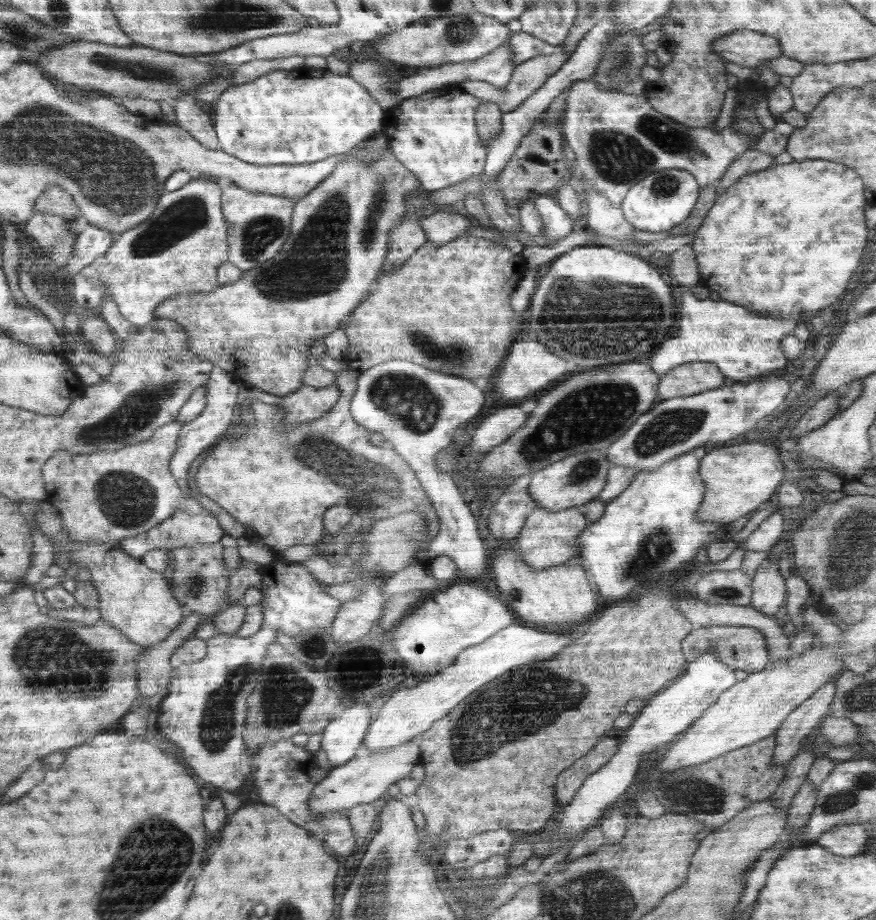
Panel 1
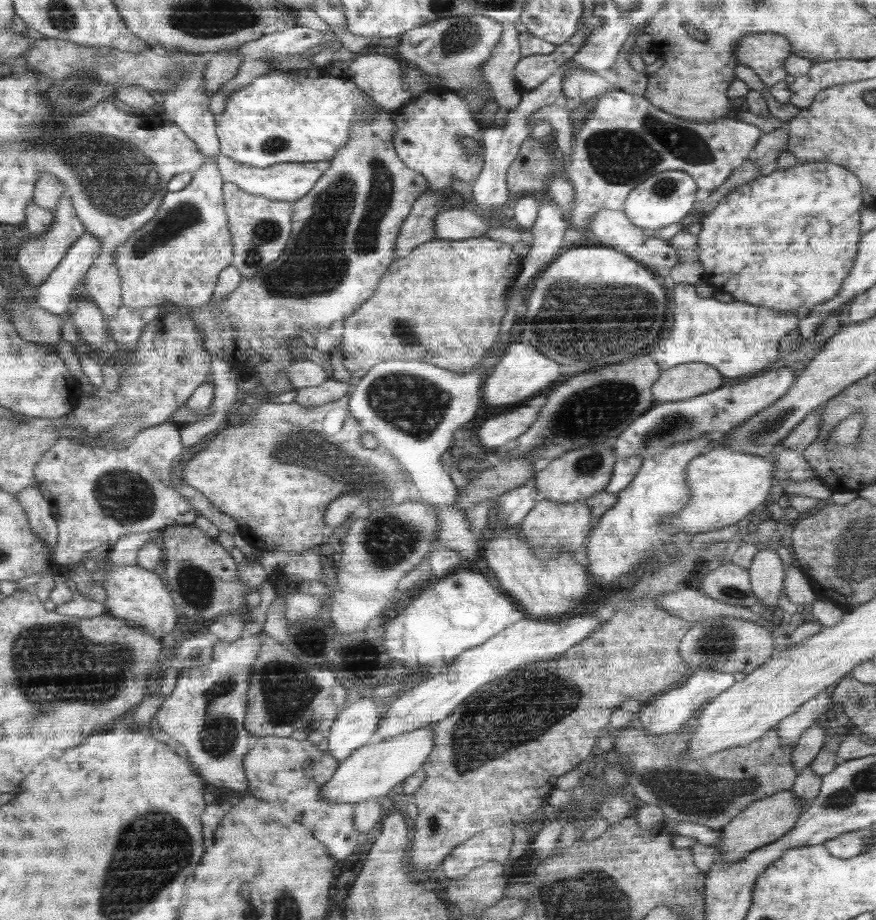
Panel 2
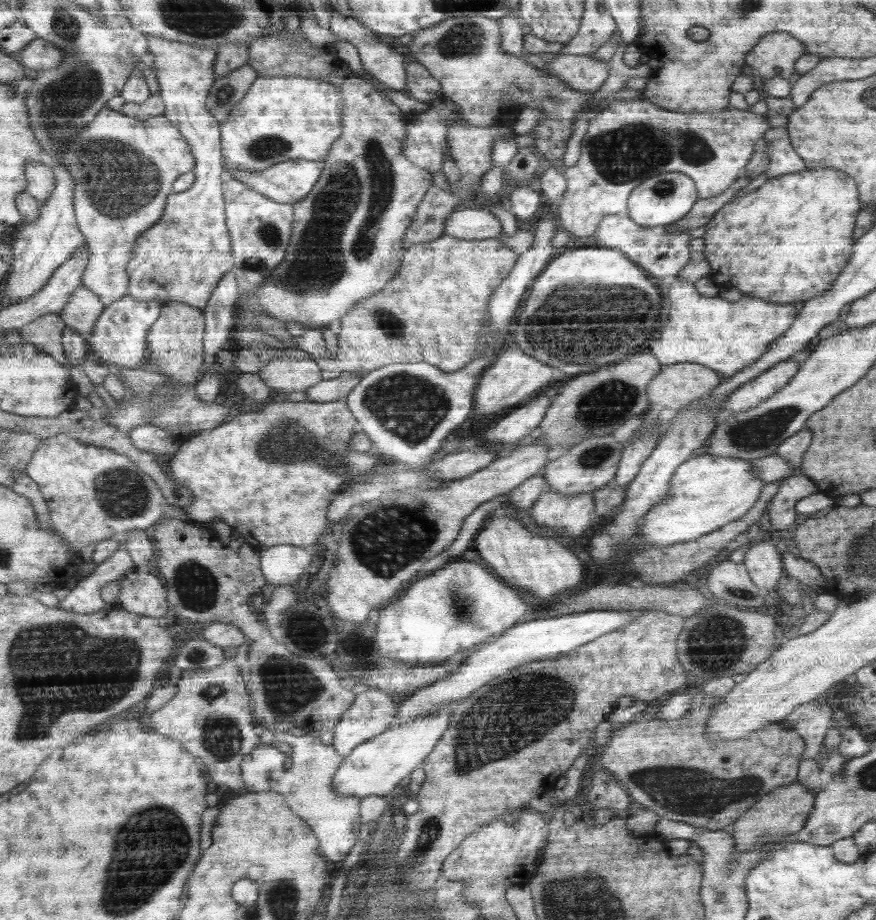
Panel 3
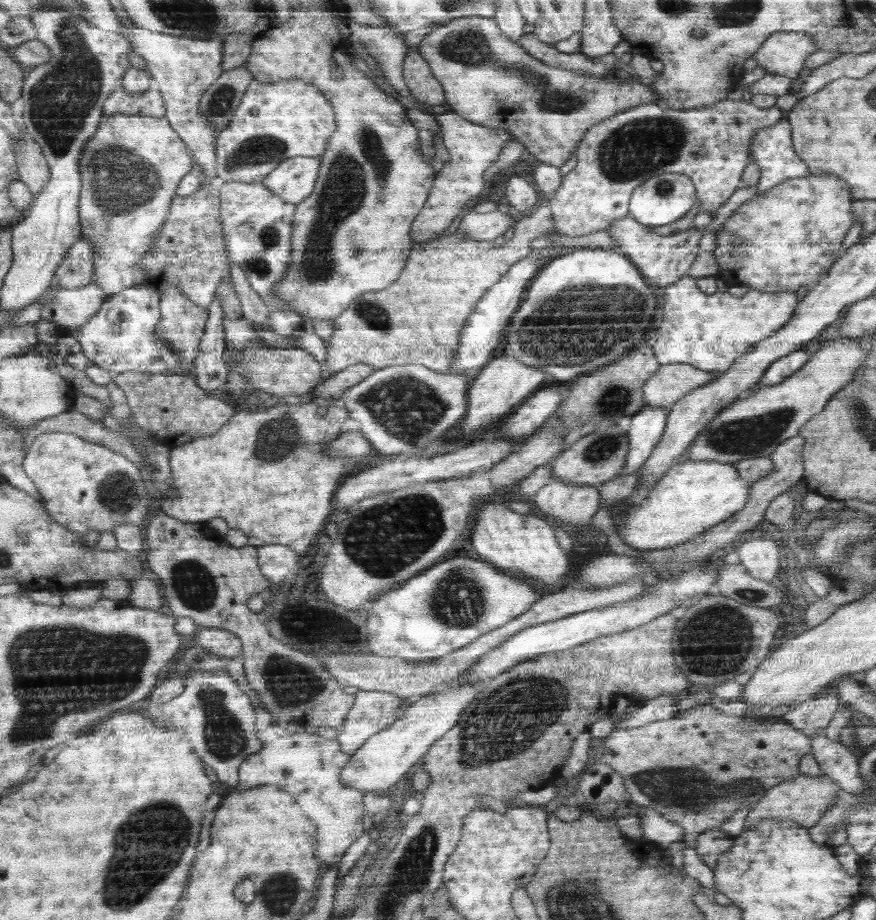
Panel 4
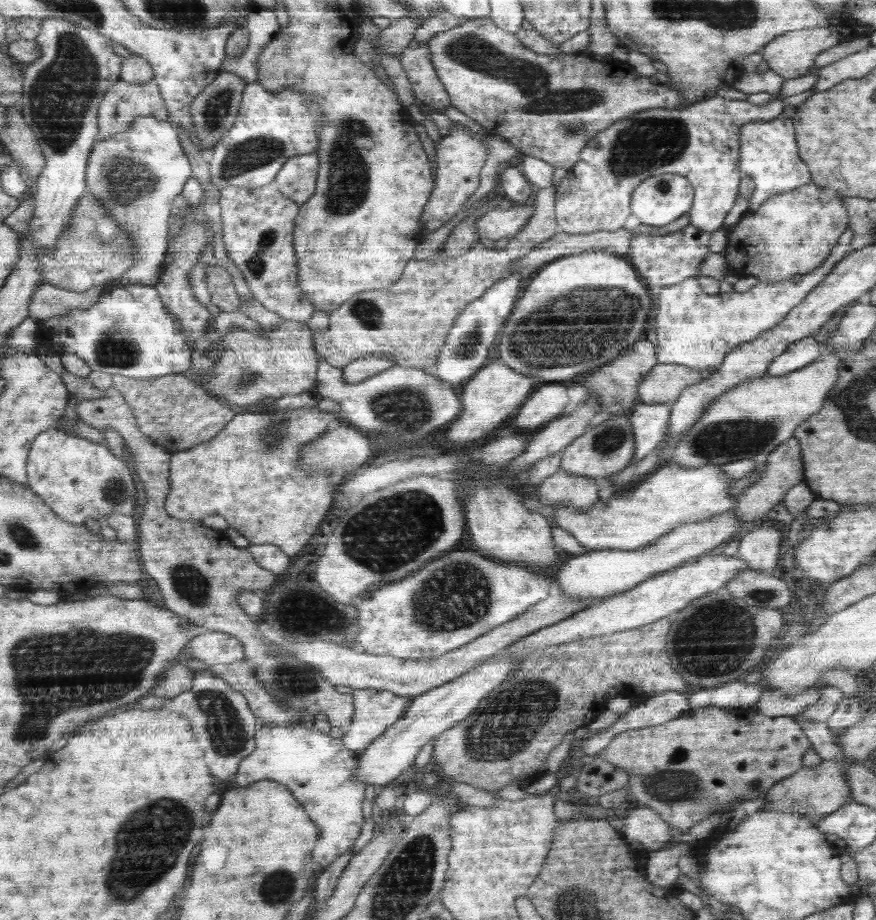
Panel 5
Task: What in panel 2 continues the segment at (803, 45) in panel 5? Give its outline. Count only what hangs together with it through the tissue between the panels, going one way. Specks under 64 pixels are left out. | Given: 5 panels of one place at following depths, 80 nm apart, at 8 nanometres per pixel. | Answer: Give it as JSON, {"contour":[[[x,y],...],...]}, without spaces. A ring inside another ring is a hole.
{"contour":[[[776,33],[743,36],[735,48],[737,62],[755,70],[768,89],[789,75],[783,64],[792,54],[788,39]]]}

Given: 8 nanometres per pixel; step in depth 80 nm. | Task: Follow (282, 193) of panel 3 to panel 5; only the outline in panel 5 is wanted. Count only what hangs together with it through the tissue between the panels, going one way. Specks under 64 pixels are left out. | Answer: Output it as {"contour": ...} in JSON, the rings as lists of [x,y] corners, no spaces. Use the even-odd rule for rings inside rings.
{"contour":[[[317,153],[304,154],[288,160],[273,183],[286,198],[304,204],[316,190],[319,158]]]}

